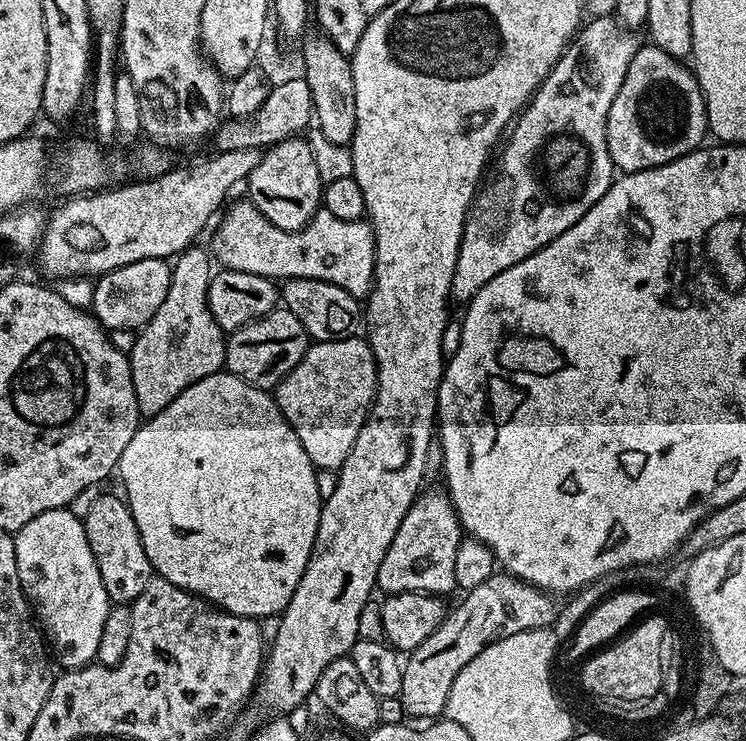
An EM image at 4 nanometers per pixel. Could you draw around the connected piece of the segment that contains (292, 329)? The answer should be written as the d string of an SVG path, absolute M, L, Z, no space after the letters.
M278 306L270 314L242 326L227 337L224 346L224 368L232 375L245 380L250 386L272 390L282 378L286 378L286 374L290 374L290 370L294 370L294 366L298 366L298 362L306 354L309 343L310 337L302 322L298 322L296 315L288 308Z

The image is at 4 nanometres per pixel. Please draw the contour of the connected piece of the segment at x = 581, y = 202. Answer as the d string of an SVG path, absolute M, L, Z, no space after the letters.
M615 18L589 19L576 33L572 43L560 55L560 61L552 67L548 77L537 88L535 96L528 101L526 107L519 113L518 119L511 125L510 131L502 144L504 153L500 156L500 173L497 174L496 181L489 188L486 186L479 191L476 199L472 202L468 220L464 223L464 233L458 250L458 262L454 266L454 278L452 279L451 299L453 301L467 302L472 300L474 294L478 294L478 290L482 290L482 286L486 286L486 282L490 282L490 278L498 278L498 274L502 274L502 270L510 270L510 266L522 262L530 254L534 254L540 248L554 242L554 238L566 234L566 230L570 230L570 226L574 226L574 222L578 222L578 218L582 218L582 214L586 214L586 210L590 210L590 206L594 206L594 202L598 202L598 198L602 198L602 194L606 194L606 190L610 190L614 179L614 165L606 142L606 122L610 114L610 106L614 106L614 98L618 98L618 90L622 90L626 70L630 70L630 62L642 46L642 40L639 40L636 36L639 35L635 31L621 28Z

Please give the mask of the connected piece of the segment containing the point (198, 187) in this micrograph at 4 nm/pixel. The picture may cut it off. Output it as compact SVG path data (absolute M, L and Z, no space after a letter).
M243 148L217 151L215 155L209 160L202 161L201 164L194 165L193 168L182 169L176 166L160 176L137 179L135 181L137 184L124 182L107 190L65 199L63 201L65 204L61 208L54 209L47 217L44 237L40 239L34 260L40 263L40 268L46 275L56 276L55 278L99 278L130 262L142 262L146 258L168 260L179 256L181 252L185 252L187 248L197 243L196 235L207 226L208 219L212 215L215 217L225 207L229 199L228 191L239 180L240 183L247 181L250 170L258 166L262 152L258 148Z

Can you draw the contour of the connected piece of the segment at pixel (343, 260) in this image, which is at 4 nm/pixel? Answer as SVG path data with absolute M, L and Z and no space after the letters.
M241 198L237 204L231 204L227 205L226 211L219 217L220 225L212 236L210 247L211 255L221 269L258 274L277 282L321 280L357 298L367 297L371 292L376 247L372 225L367 219L334 218L330 210L321 207L306 227L299 228L297 232L287 232L269 222L252 205L251 200Z

